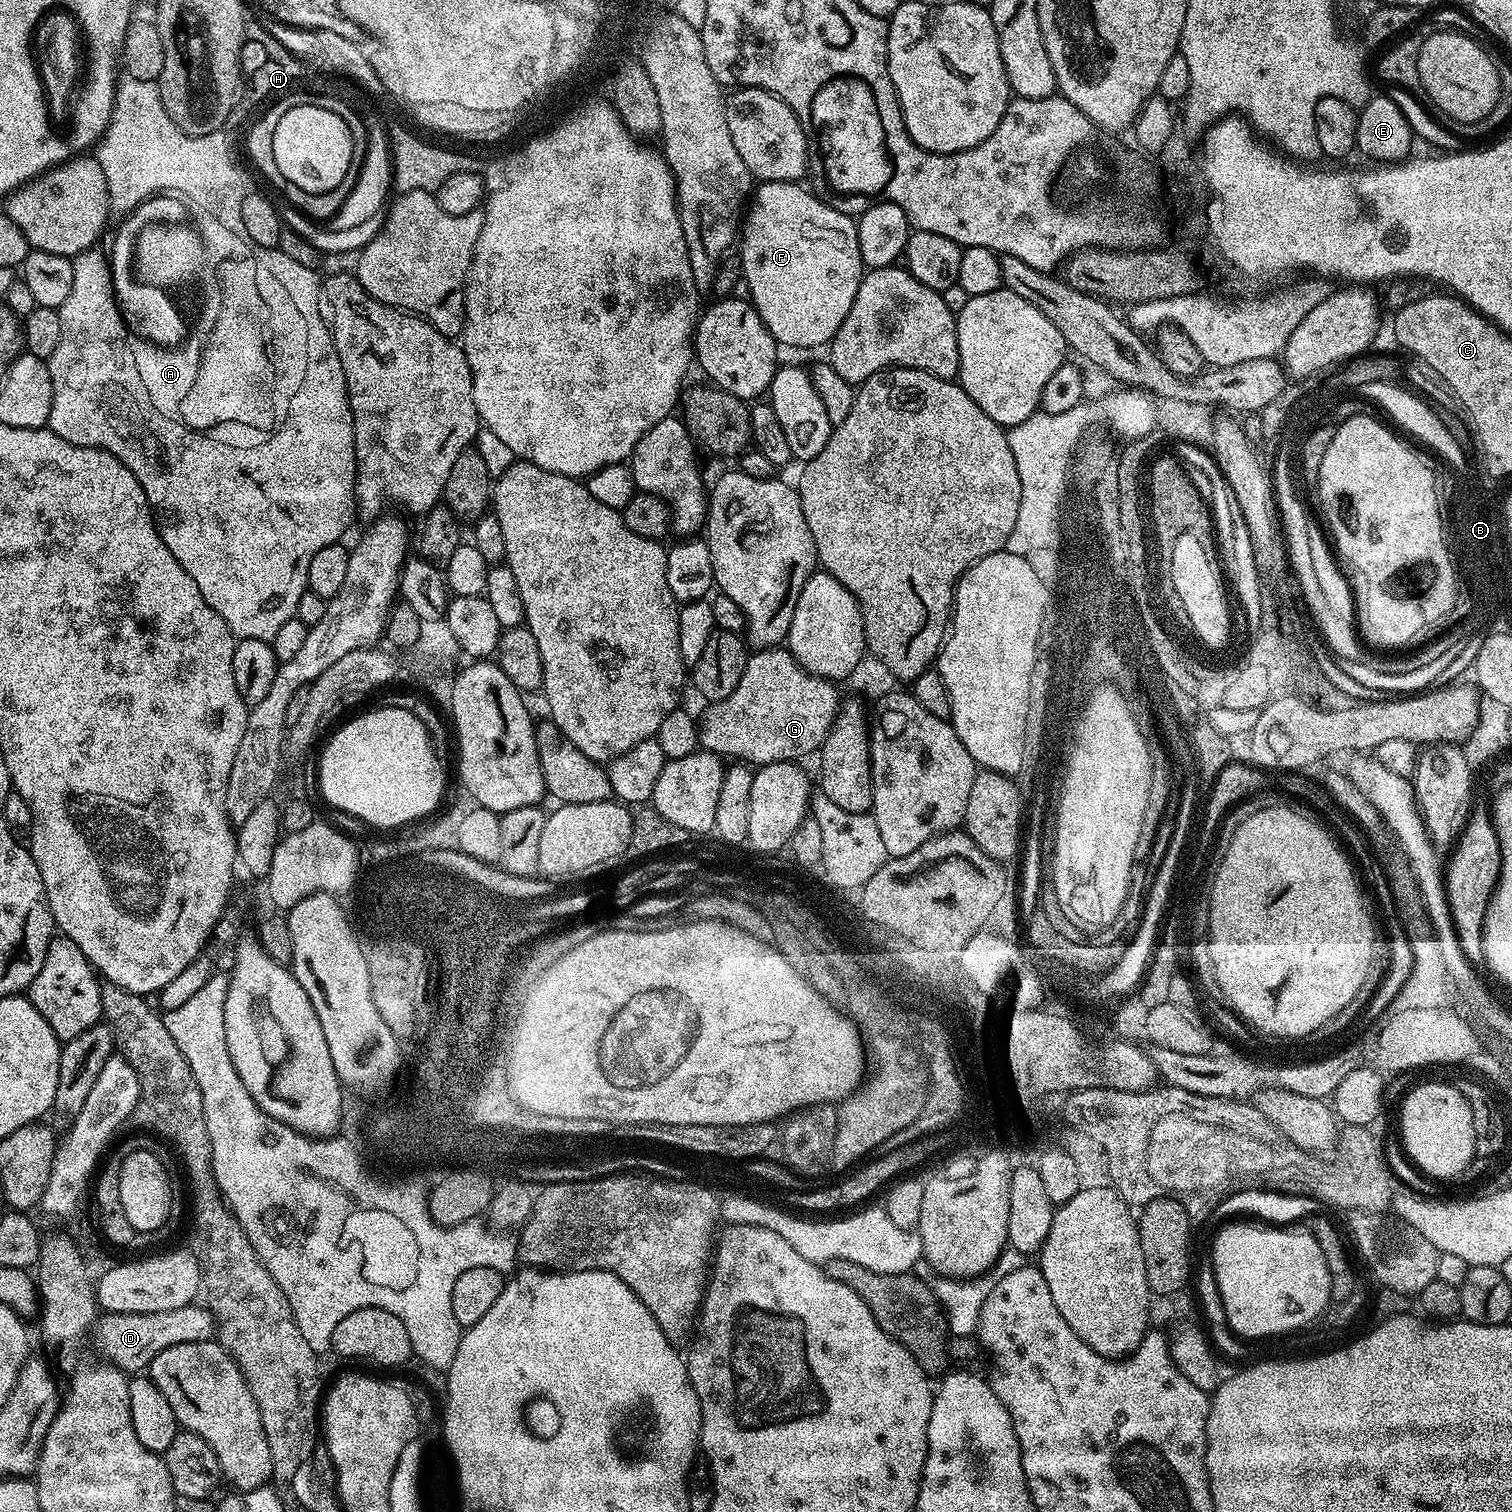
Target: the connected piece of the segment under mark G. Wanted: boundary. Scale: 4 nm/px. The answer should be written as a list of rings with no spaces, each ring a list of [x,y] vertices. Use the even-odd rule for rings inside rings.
[[[777,646],[775,648],[762,648],[753,651],[748,658],[748,665],[742,674],[742,678],[738,681],[738,686],[734,686],[734,690],[730,694],[726,694],[726,698],[721,700],[713,700],[707,705],[708,709],[704,713],[699,713],[698,727],[700,730],[700,743],[699,747],[705,752],[712,752],[721,758],[729,758],[736,762],[747,762],[752,766],[759,766],[761,764],[773,764],[774,762],[782,762],[783,760],[791,760],[793,762],[799,761],[799,756],[808,756],[811,754],[819,753],[820,748],[824,744],[826,734],[830,730],[830,726],[834,722],[836,712],[839,710],[842,703],[842,695],[835,683],[821,676],[812,676],[799,662],[788,653],[787,647]]]

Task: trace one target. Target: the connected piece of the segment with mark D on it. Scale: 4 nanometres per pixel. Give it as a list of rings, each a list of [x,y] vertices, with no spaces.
[[[200,1302],[178,1306],[178,1310],[158,1310],[150,1314],[118,1314],[109,1312],[101,1315],[94,1325],[96,1348],[105,1361],[121,1368],[126,1374],[140,1374],[154,1362],[162,1350],[175,1344],[202,1342],[213,1339],[217,1323],[209,1307]]]

